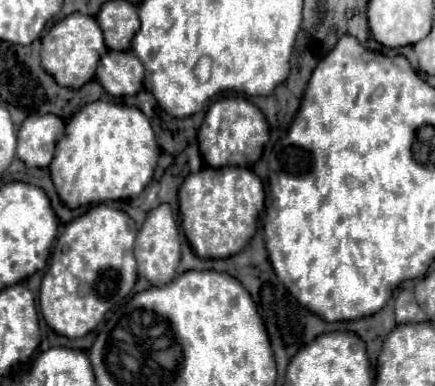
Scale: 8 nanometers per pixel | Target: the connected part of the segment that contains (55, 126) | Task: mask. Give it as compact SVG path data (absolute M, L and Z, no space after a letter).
M29 115L17 133L17 157L27 167L47 167L63 131L65 123L57 115Z

